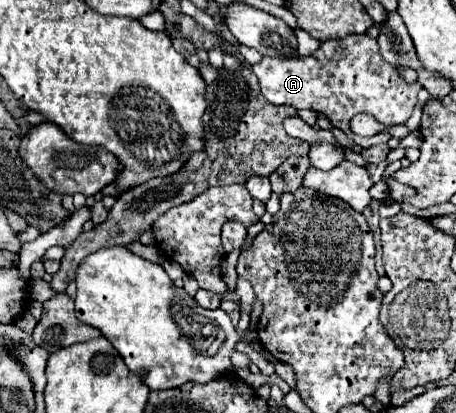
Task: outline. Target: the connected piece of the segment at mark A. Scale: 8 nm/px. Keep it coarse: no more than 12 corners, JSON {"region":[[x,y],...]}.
{"region":[[367,35],[323,41],[309,57],[253,65],[273,105],[313,109],[359,147],[367,113],[405,123],[419,83],[401,79]]}

